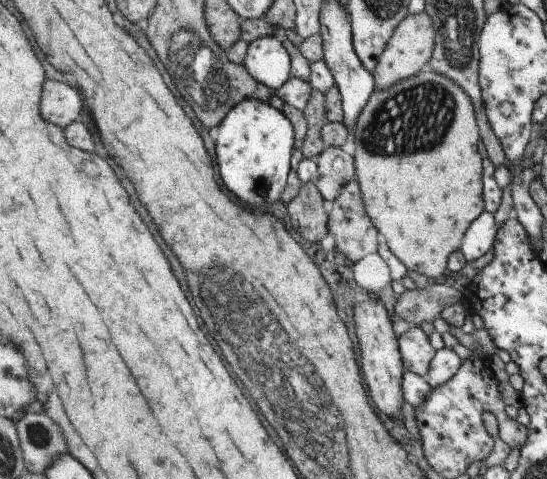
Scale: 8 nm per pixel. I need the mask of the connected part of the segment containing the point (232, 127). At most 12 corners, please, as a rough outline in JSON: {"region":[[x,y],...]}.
{"region":[[244,99],[218,125],[224,184],[272,204],[288,184],[295,128]]}

